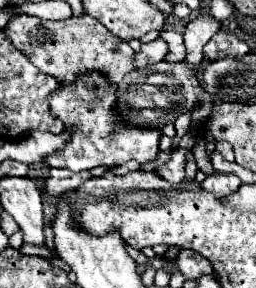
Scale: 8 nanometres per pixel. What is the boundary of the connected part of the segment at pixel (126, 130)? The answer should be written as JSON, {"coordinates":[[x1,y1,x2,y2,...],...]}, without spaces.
{"coordinates":[[92,73,92,75,84,75,76,83,62,83,60,89,50,95,52,115,60,117,64,121,64,127,72,131,70,143,64,149,46,157,46,163,50,167,84,171,98,165,108,165,108,167,124,165,128,159,146,163,156,157,158,141,162,133,150,129,136,129,120,121,120,117,114,113,114,101,116,101,114,89,116,85,110,85,102,75]]}

